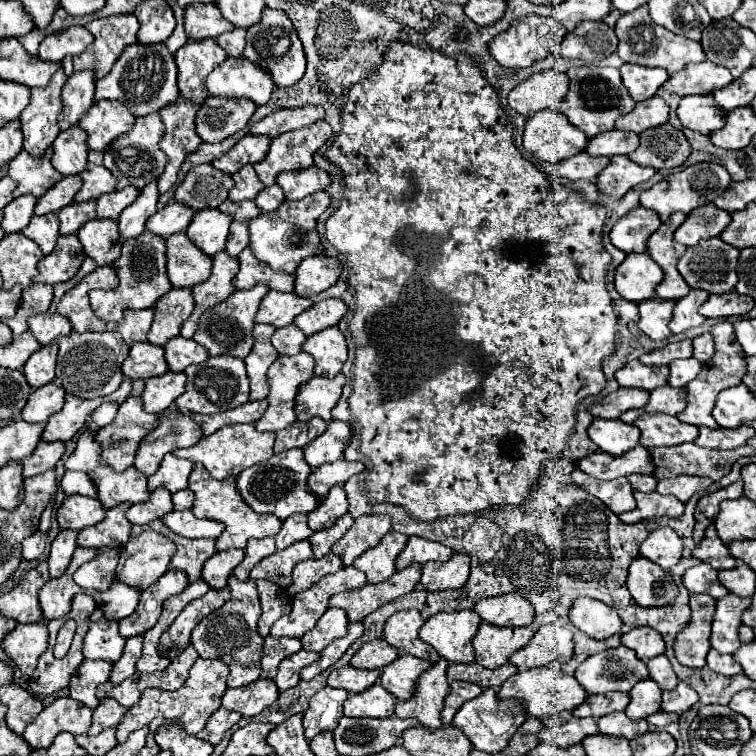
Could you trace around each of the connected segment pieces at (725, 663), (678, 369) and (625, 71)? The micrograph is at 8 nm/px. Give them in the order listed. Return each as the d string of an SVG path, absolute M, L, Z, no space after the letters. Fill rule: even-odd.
M716 650L708 652L708 668L716 674L724 674L724 676L734 676L742 672L742 666L730 656L730 654L720 654Z
M696 358L688 360L676 360L670 364L670 378L668 384L676 388L684 388L690 380L694 380L702 370L702 364Z
M624 64L620 68L622 82L628 88L630 96L640 102L648 100L656 94L656 90L668 80L668 72L660 68L648 68L648 66L628 66Z

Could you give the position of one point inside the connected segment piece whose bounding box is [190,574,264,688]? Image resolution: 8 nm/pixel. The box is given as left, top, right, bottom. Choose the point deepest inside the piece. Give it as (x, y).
(229, 634)

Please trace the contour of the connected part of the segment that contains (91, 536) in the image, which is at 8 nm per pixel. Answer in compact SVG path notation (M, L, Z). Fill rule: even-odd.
M120 504L106 512L106 518L86 528L84 532L78 532L78 546L82 548L114 548L122 550L130 536L130 522L126 520L124 512L130 508L130 504Z

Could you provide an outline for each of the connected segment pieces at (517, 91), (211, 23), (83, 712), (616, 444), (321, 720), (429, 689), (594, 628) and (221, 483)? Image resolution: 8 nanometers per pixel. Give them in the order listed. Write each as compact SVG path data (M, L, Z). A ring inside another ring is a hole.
M546 70L532 74L508 94L508 106L522 116L532 116L544 108L558 108L568 92L570 78L560 70Z
M192 4L184 12L184 28L190 40L204 40L218 38L234 26L226 22L216 4Z
M58 698L50 706L46 706L32 724L24 730L24 740L32 748L48 748L56 734L70 732L86 736L92 724L92 708L72 700L72 698Z
M596 418L588 428L588 436L598 450L610 456L622 456L638 444L640 430L634 424L624 424L622 420Z
M326 686L310 698L310 708L304 712L304 732L306 740L312 740L320 732L334 732L342 714L342 704L348 692L340 688Z
M442 658L438 664L434 664L420 676L420 682L416 684L416 694L410 700L398 700L398 718L416 718L418 724L428 730L442 728L440 712L450 692L450 684L446 680L446 666L448 662Z
M578 598L570 610L570 620L578 630L594 640L608 640L622 630L620 616L594 598Z
M196 464L192 468L190 474L190 490L194 492L196 500L192 506L192 512L198 518L210 518L210 520L218 520L222 522L226 528L224 532L216 538L216 550L230 550L230 548L246 548L246 542L250 538L268 538L268 536L276 536L282 522L276 516L260 516L252 510L248 510L248 506L244 506L244 502L240 502L240 494L236 494L236 478L224 478L224 480L214 480L208 470L200 464Z

